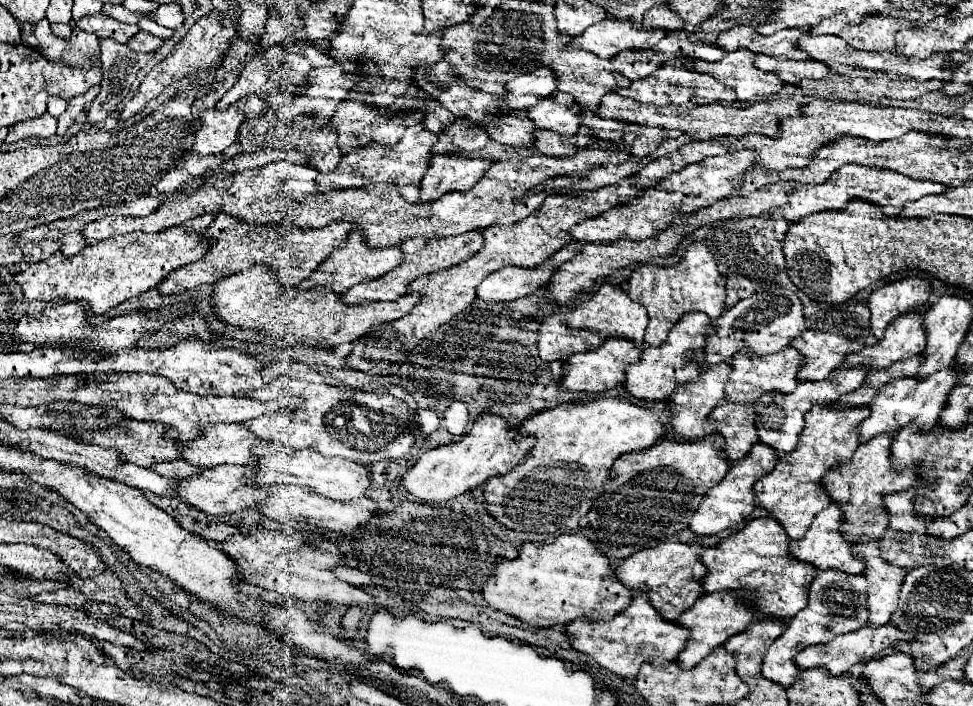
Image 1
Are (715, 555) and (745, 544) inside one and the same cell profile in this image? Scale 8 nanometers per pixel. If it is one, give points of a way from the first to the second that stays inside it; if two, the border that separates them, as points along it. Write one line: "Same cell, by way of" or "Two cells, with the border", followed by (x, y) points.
Same cell, by way of (731, 556)

